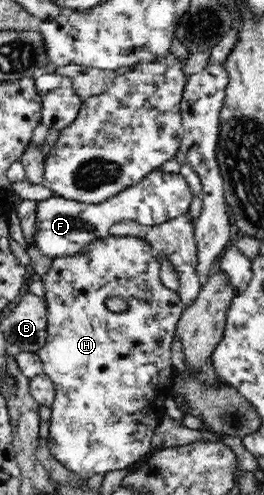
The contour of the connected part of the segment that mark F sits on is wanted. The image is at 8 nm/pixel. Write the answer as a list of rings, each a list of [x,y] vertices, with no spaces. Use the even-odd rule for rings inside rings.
[[[162,169],[143,177],[143,181],[110,197],[101,204],[88,204],[65,197],[51,196],[38,201],[36,205],[36,230],[34,245],[43,255],[52,260],[65,254],[75,254],[86,243],[99,236],[111,234],[113,225],[122,222],[137,222],[143,226],[159,226],[163,223],[184,217],[188,214],[189,204],[194,194],[188,182],[180,173],[165,173]]]

